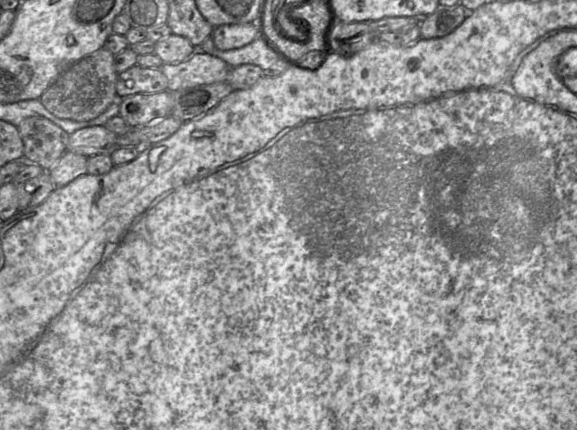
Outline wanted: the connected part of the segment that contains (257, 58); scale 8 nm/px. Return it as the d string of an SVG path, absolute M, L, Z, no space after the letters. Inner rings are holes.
M258 36L251 43L237 49L219 50L212 52L230 67L237 67L245 64L253 64L261 69L267 69L280 60L280 57Z

